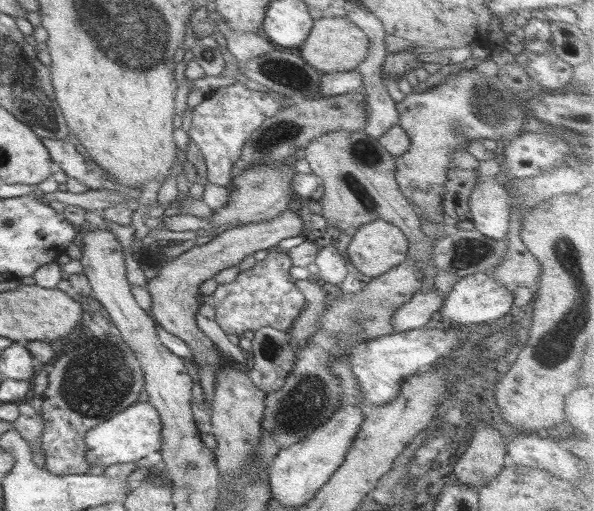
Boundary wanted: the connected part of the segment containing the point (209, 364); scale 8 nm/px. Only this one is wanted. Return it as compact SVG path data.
M285 210L282 214L265 220L264 222L251 222L242 226L228 228L219 234L212 236L209 242L202 245L194 245L185 250L175 258L166 260L157 269L158 274L151 280L147 280L145 285L150 296L151 307L149 315L154 319L158 327L165 330L168 334L182 339L188 348L191 348L189 357L193 364L198 368L198 380L205 402L209 404L212 394L214 375L220 370L220 357L216 353L216 348L208 338L200 332L195 323L197 308L200 305L199 286L204 280L210 280L214 274L236 266L240 260L254 254L257 250L266 250L270 246L277 245L284 238L302 235L304 224L298 215L290 210Z

